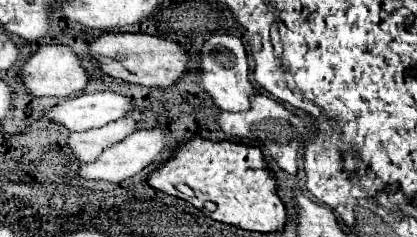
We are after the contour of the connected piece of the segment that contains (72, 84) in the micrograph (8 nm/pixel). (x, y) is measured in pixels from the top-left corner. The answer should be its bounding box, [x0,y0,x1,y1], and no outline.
[18,45,88,97]

